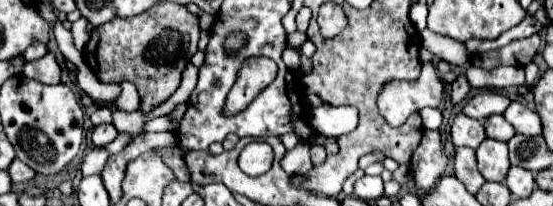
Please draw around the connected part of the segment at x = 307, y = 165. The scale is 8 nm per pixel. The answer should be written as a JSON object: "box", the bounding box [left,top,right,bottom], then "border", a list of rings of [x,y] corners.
{"box":[282,142,312,176],"border":[[[298,142],[298,146],[288,150],[286,156],[282,158],[282,168],[290,176],[304,176],[312,168],[312,162],[310,162],[310,142]]]}

